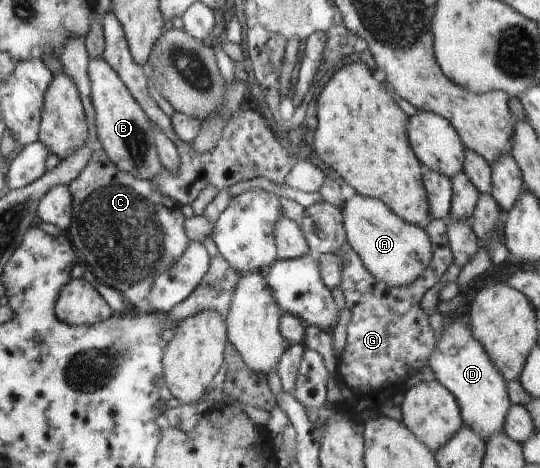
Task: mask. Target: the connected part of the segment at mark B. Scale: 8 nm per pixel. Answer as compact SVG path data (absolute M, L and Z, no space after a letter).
M103 58L89 59L88 78L90 78L91 99L95 112L96 138L102 144L106 156L110 158L110 162L114 162L118 166L118 170L131 174L140 180L153 181L162 172L163 166L160 162L156 144L154 144L154 134L152 134L150 119L136 100L132 98L118 74L106 64Z

